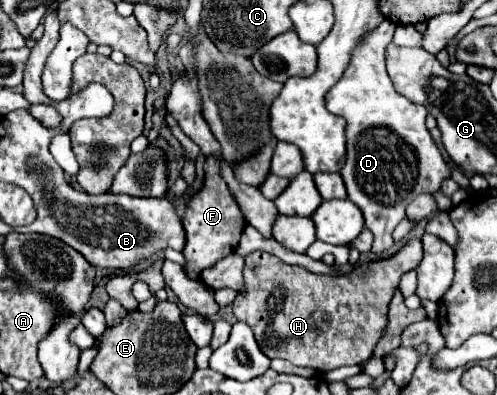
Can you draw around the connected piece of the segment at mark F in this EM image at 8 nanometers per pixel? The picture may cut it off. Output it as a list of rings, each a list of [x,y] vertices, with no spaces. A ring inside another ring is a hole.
[[[208,156],[204,162],[204,186],[192,194],[188,198],[184,216],[182,216],[182,226],[186,232],[186,246],[182,250],[184,258],[186,258],[186,266],[184,272],[188,274],[188,278],[194,278],[214,266],[218,260],[222,260],[224,256],[228,256],[230,252],[236,250],[242,230],[246,228],[246,220],[242,216],[242,210],[238,206],[238,202],[234,200],[228,184],[222,180],[220,174],[220,160],[218,156]]]

